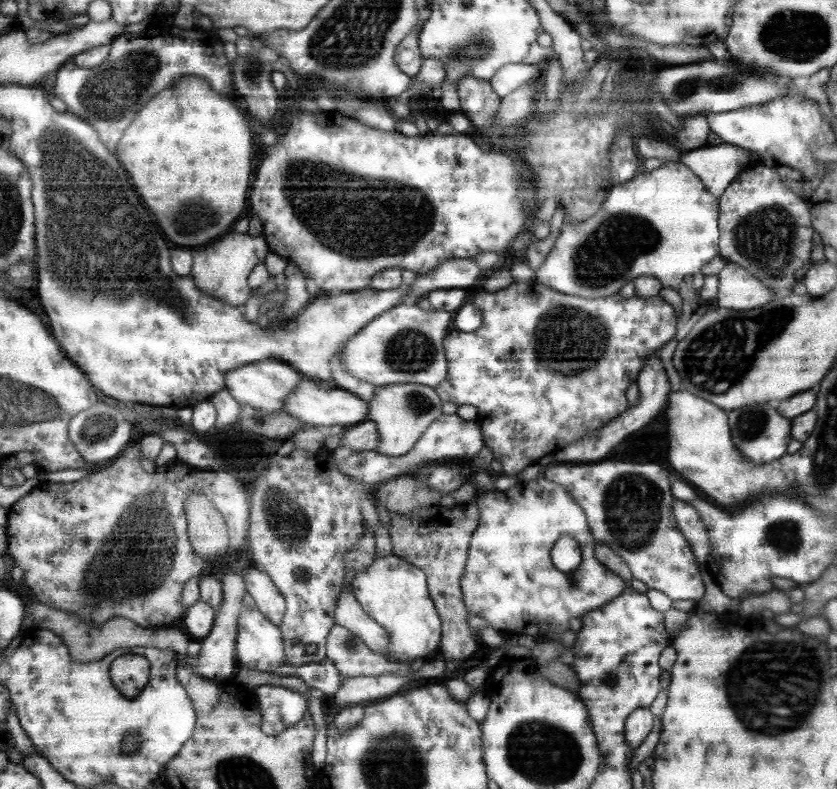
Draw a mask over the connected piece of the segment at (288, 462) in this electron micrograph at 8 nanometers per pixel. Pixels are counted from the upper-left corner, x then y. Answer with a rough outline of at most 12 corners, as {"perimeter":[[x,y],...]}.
{"perimeter":[[294,449],[252,490],[253,566],[287,664],[327,658],[376,486]]}

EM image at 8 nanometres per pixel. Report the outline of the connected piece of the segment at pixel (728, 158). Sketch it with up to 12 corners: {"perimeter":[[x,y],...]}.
{"perimeter":[[721,144],[692,150],[681,161],[714,198],[738,180],[746,150]]}

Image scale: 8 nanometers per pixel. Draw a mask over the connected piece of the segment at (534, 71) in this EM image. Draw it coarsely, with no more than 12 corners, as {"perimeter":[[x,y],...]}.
{"perimeter":[[511,64],[490,81],[504,98],[534,77],[543,66]]}

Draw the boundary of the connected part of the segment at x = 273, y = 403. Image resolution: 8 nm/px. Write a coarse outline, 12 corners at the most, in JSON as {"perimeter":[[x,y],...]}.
{"perimeter":[[274,359],[226,374],[239,404],[285,412],[302,374]]}

